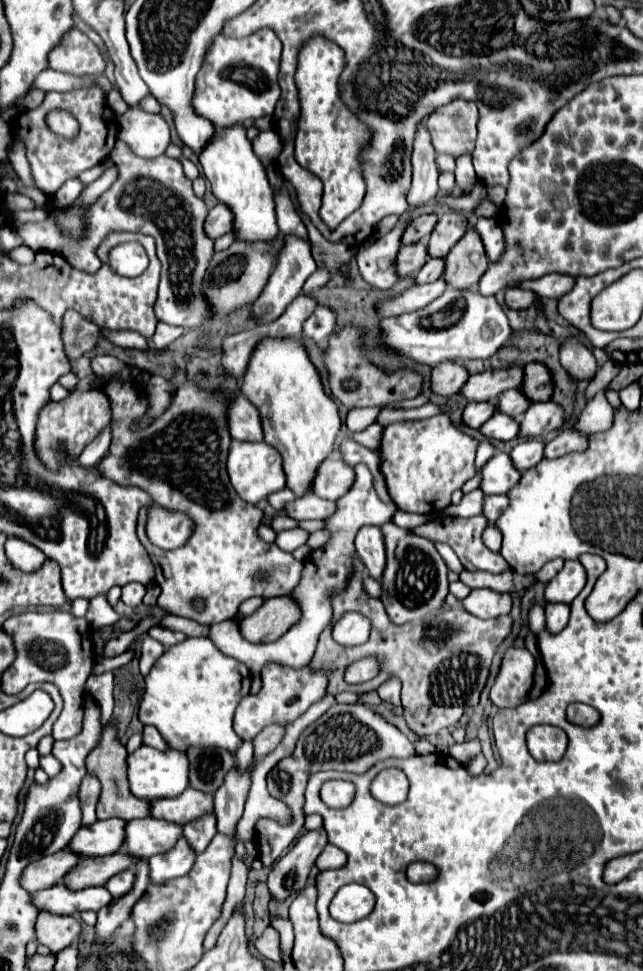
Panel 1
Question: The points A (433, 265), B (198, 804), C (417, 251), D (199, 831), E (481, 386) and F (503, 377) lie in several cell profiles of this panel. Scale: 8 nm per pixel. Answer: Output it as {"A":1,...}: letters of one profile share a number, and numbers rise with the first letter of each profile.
{"A":1,"B":2,"C":3,"D":4,"E":5,"F":5}

